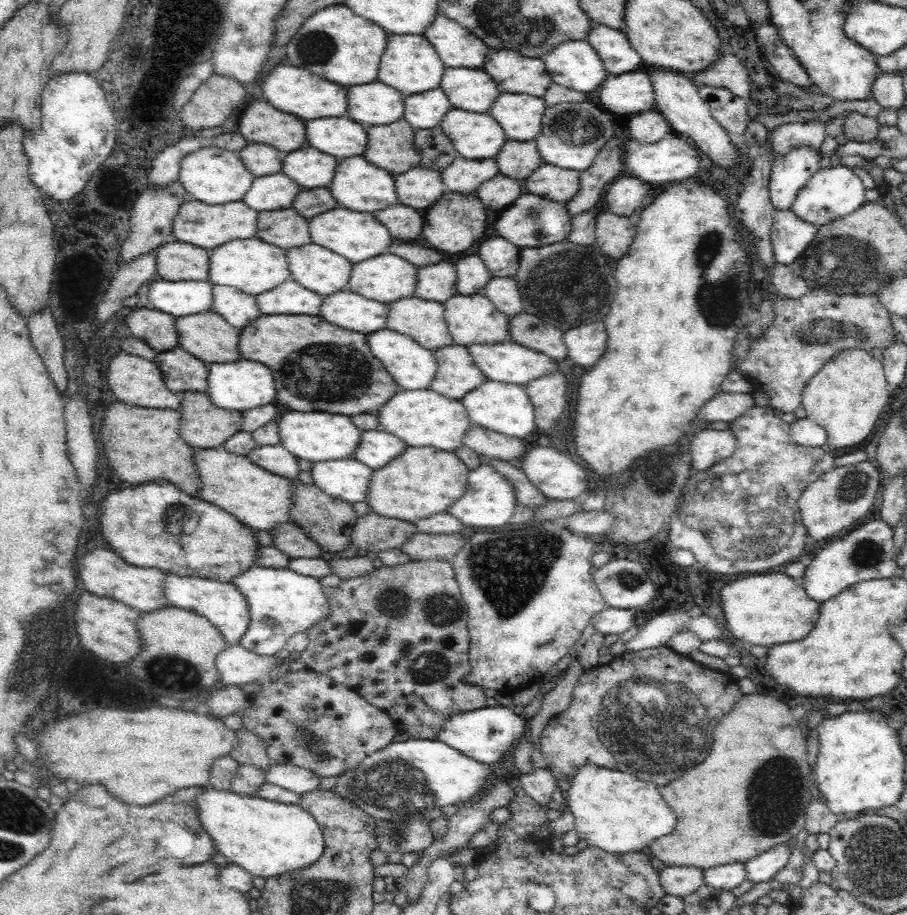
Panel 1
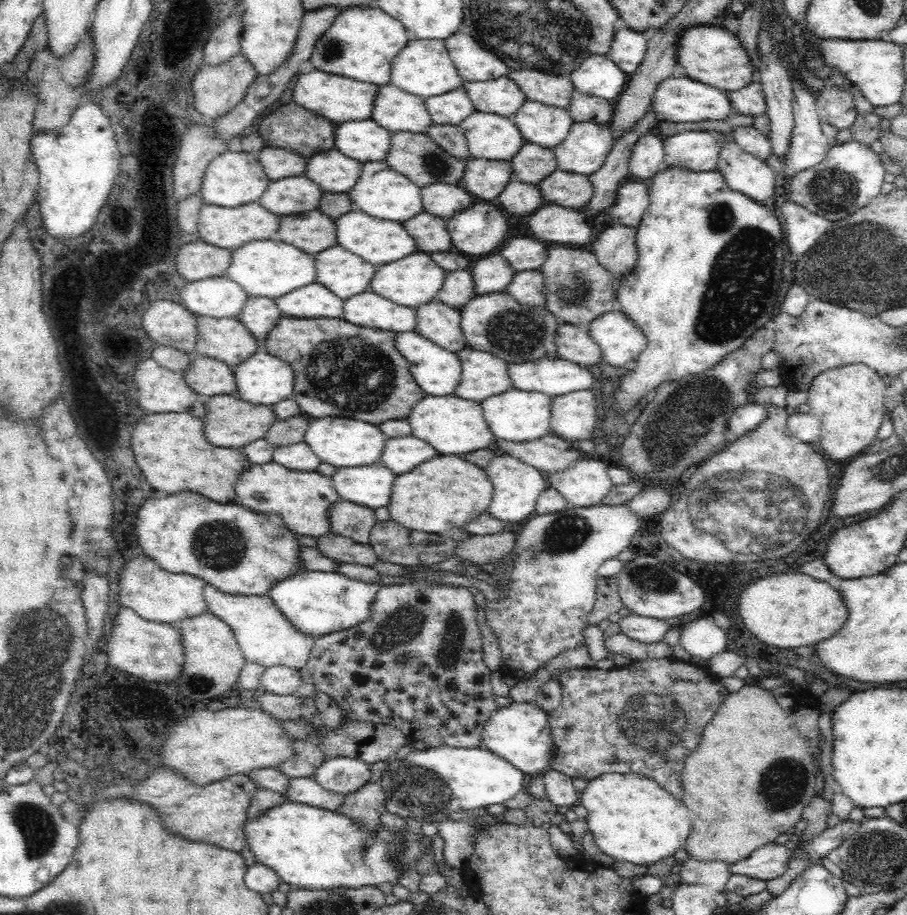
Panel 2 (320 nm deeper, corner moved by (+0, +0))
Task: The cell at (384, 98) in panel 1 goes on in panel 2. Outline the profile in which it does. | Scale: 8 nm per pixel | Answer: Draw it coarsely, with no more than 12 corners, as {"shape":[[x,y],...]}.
{"shape":[[388,83],[371,119],[395,132],[433,125],[425,99]]}

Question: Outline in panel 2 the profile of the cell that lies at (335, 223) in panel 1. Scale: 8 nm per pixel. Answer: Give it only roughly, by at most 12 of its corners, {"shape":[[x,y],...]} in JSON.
{"shape":[[357,209],[337,244],[375,267],[418,252],[402,223]]}

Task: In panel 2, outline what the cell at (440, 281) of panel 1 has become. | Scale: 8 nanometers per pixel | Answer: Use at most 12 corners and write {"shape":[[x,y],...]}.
{"shape":[[471,271],[446,273],[437,298],[460,310],[476,295]]}

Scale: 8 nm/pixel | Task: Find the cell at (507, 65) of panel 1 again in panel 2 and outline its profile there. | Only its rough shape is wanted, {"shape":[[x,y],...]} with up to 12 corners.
{"shape":[[536,69],[507,75],[527,100],[567,109],[575,90],[569,76]]}

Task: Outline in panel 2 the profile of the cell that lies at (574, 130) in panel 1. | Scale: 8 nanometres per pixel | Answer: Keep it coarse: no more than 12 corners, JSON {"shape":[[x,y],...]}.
{"shape":[[575,122],[553,148],[559,170],[590,177],[614,140],[608,124]]}

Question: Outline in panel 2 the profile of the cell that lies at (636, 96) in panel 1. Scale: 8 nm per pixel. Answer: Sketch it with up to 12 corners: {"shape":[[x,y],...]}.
{"shape":[[675,74],[657,85],[658,120],[726,120],[726,92]]}

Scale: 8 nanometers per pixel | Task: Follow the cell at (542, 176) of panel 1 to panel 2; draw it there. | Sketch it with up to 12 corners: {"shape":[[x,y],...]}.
{"shape":[[556,170],[540,184],[544,200],[582,210],[588,176]]}

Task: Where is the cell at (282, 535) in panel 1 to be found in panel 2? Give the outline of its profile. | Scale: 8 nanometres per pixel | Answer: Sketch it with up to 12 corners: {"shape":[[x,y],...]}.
{"shape":[[336,533],[317,549],[340,563],[372,567],[380,561],[369,544]]}

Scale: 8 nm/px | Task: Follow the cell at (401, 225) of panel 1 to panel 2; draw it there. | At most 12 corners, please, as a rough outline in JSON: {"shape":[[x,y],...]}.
{"shape":[[426,211],[403,222],[418,252],[454,251],[445,219]]}

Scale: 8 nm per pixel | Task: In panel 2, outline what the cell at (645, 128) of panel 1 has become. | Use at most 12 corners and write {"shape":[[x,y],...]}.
{"shape":[[658,131],[641,136],[629,160],[629,173],[649,186],[664,166]]}

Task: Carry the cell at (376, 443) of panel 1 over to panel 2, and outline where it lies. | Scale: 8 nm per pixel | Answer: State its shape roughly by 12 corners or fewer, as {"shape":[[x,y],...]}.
{"shape":[[417,436],[389,438],[381,463],[401,475],[439,452]]}

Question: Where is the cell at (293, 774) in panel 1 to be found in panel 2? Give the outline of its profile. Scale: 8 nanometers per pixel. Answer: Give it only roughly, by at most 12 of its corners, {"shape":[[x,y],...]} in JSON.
{"shape":[[327,758],[313,777],[347,795],[370,782],[370,764]]}

